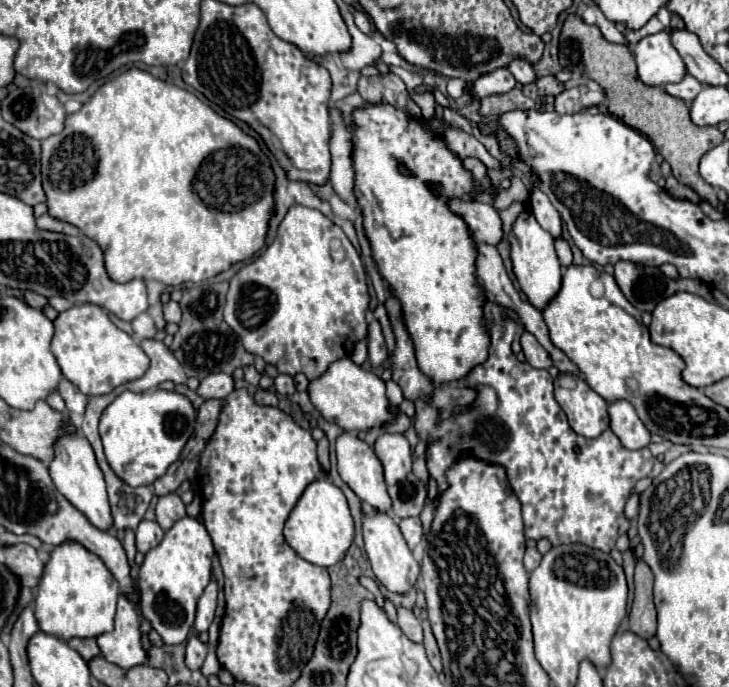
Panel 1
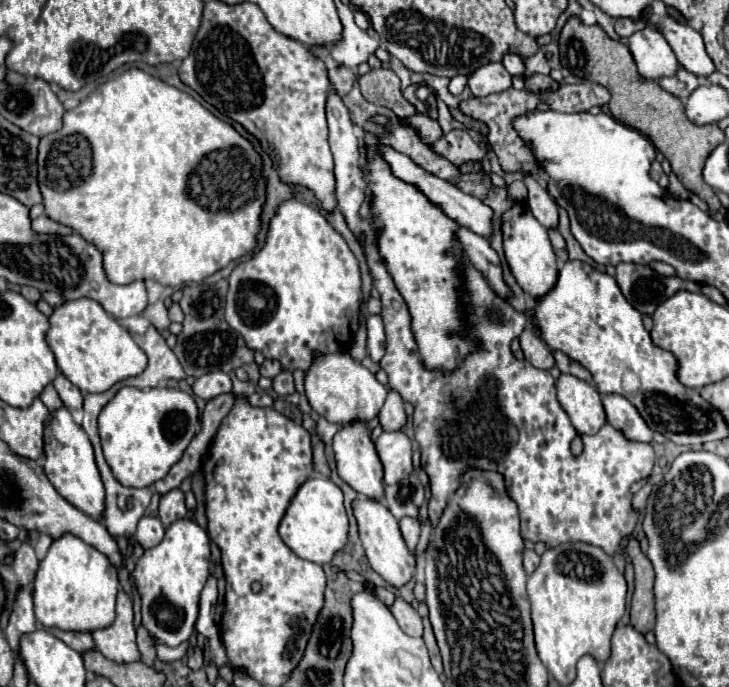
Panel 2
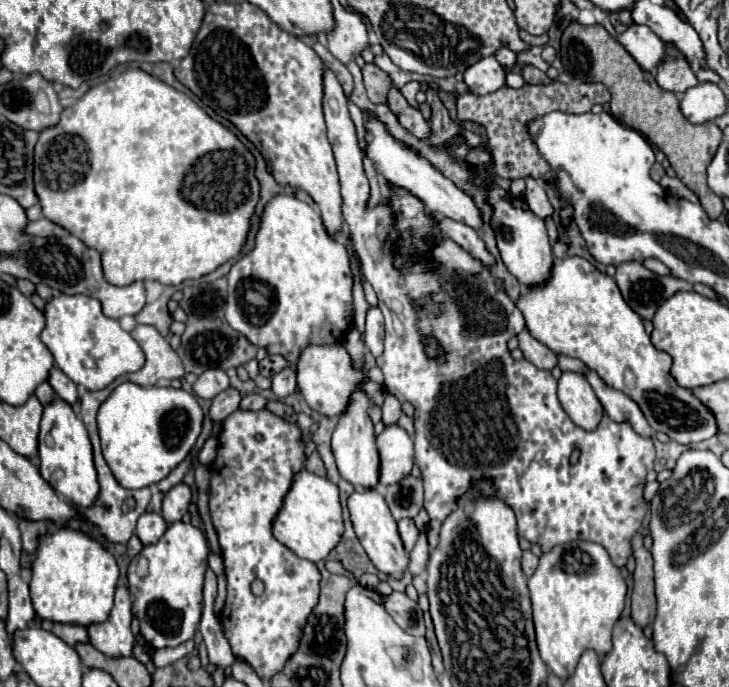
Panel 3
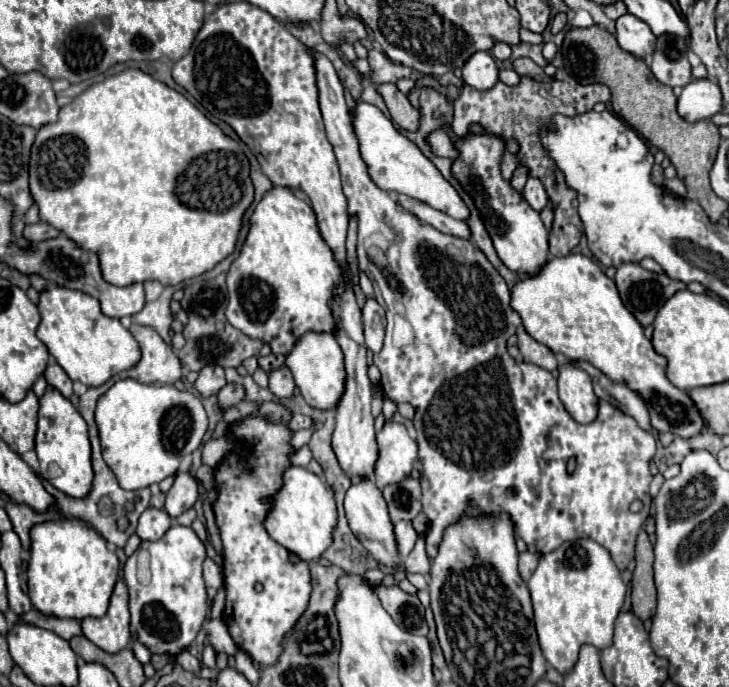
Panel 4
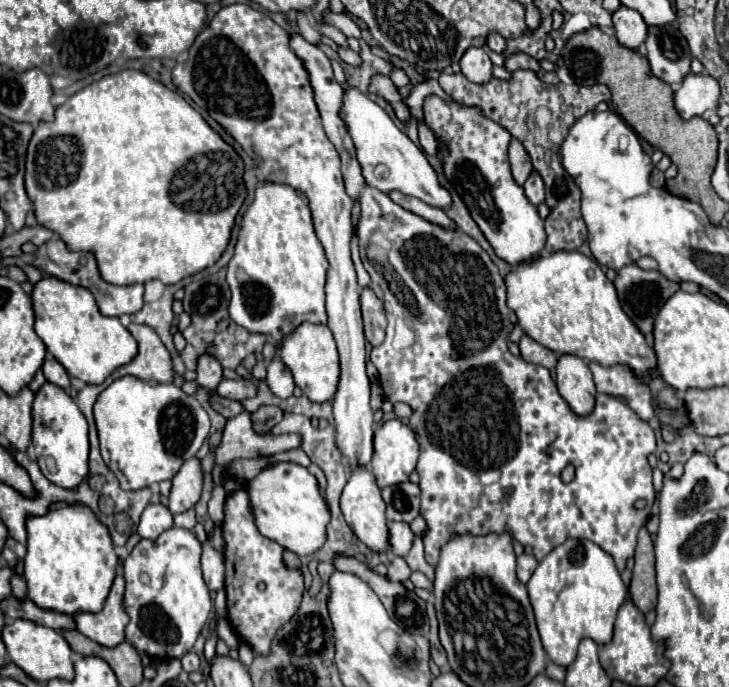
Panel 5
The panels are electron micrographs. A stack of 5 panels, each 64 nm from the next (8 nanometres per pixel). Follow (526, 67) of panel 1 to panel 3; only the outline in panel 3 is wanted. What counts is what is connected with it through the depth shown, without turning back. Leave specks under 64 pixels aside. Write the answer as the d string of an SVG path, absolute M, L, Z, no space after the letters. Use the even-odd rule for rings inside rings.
M500 48L500 50L496 52L496 60L498 60L504 68L508 68L508 70L512 70L512 68L516 66L516 54L514 54L510 48Z

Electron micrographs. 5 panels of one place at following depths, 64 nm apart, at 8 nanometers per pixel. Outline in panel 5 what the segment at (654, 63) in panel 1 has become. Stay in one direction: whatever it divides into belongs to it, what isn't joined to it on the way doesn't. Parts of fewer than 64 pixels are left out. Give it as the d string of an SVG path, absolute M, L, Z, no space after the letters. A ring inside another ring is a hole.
M622 6L612 14L616 38L622 46L630 50L640 50L644 46L644 38L648 38L648 26L636 10Z

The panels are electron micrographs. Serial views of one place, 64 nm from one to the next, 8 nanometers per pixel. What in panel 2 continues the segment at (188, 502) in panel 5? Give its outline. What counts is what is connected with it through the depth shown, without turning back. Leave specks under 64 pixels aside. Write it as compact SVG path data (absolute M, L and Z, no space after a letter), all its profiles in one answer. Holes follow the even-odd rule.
M172 490L168 494L164 494L160 498L160 506L158 506L158 518L160 522L168 528L172 522L180 520L186 516L186 504L184 504L184 492L180 490Z

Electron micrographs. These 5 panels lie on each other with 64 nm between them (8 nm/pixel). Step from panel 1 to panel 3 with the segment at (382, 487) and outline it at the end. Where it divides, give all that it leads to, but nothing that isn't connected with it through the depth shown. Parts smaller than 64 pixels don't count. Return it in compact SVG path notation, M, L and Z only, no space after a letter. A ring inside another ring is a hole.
M354 392L350 398L348 410L340 416L338 426L332 434L332 452L340 470L340 476L348 482L352 482L354 488L372 490L378 486L380 476L380 460L378 460L378 448L374 442L374 426L368 416L368 398L362 392Z

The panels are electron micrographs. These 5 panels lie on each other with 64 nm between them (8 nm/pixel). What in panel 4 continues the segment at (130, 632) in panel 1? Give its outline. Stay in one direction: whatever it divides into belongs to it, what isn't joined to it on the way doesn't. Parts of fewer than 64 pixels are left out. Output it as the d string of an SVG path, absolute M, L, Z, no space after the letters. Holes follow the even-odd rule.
M124 580L116 582L110 608L106 616L100 618L84 618L82 620L84 636L94 642L100 650L108 654L116 654L126 650L130 644L130 610L128 610L128 588Z

